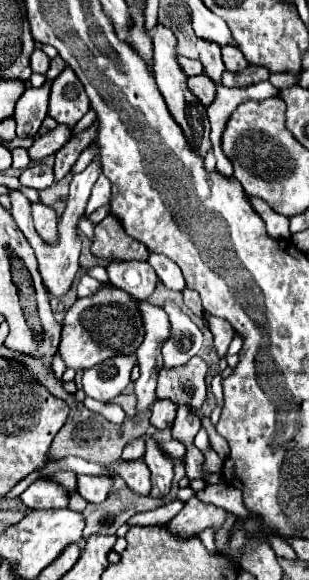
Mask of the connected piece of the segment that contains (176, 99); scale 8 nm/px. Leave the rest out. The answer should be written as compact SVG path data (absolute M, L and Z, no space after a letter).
M157 24L153 28L153 76L155 76L155 82L159 86L159 92L163 94L165 102L167 102L171 116L181 126L187 142L197 150L199 156L205 156L207 150L211 150L207 110L201 102L197 102L195 94L187 88L187 76L181 70L179 60L177 60L177 38L175 38L175 34L167 26L161 26L161 24Z

